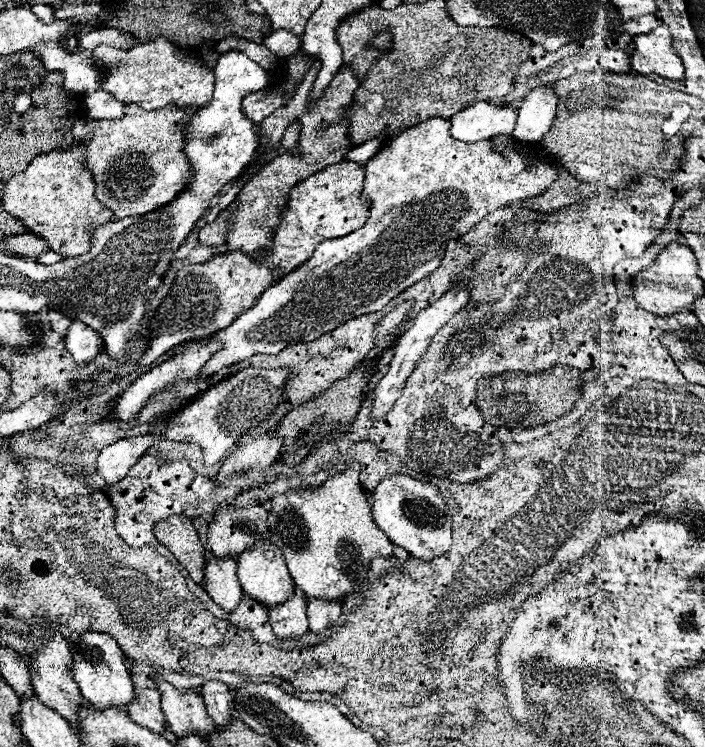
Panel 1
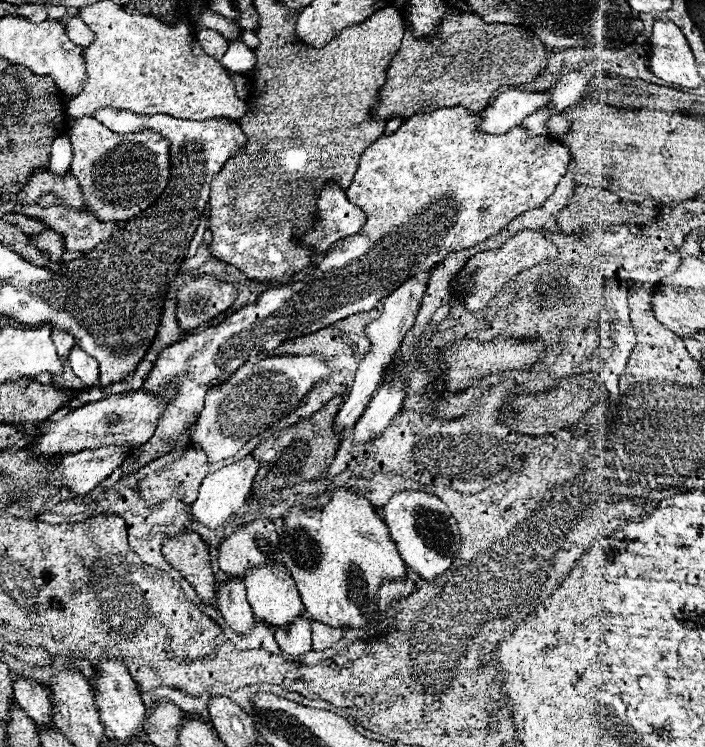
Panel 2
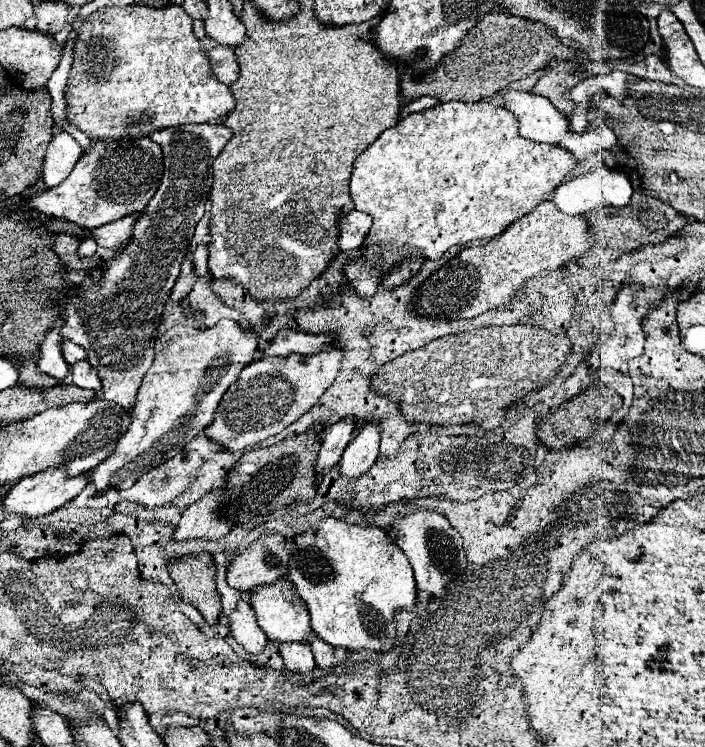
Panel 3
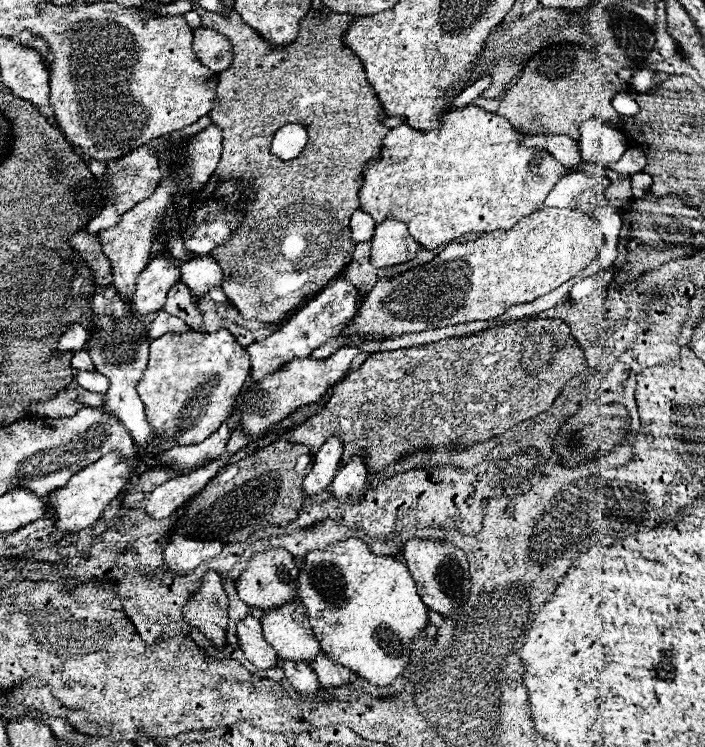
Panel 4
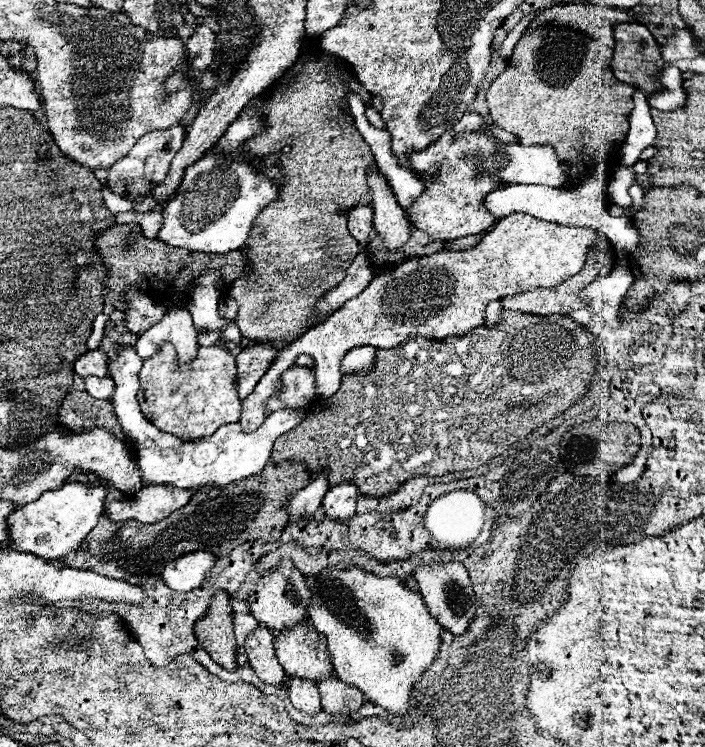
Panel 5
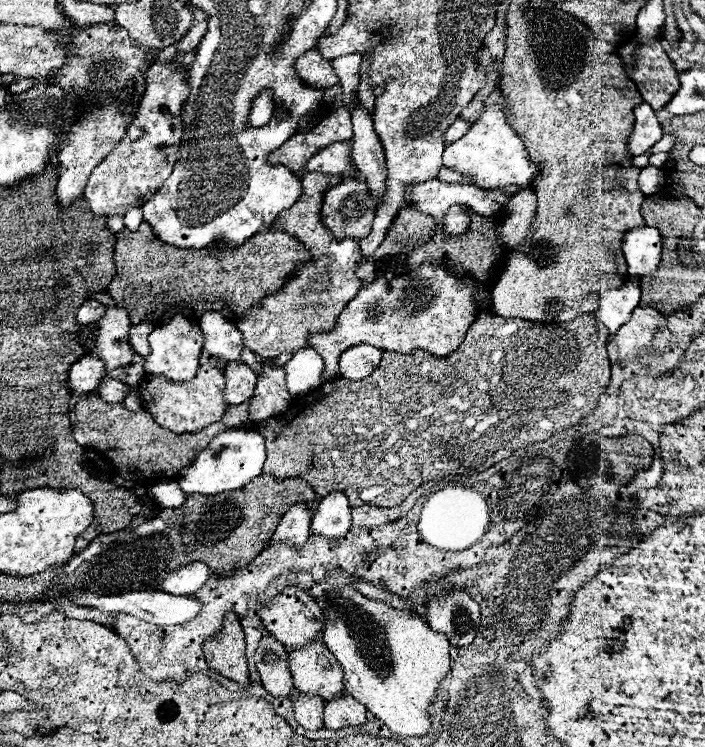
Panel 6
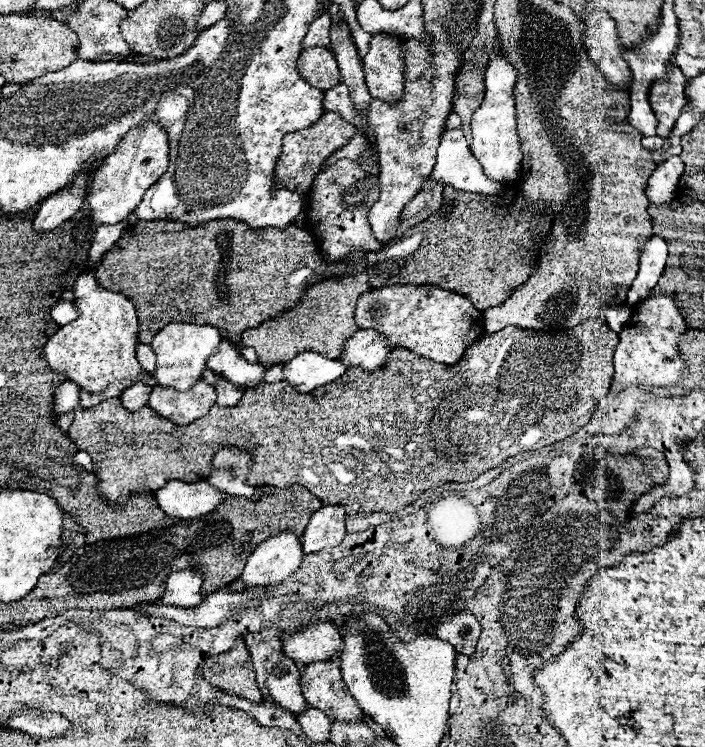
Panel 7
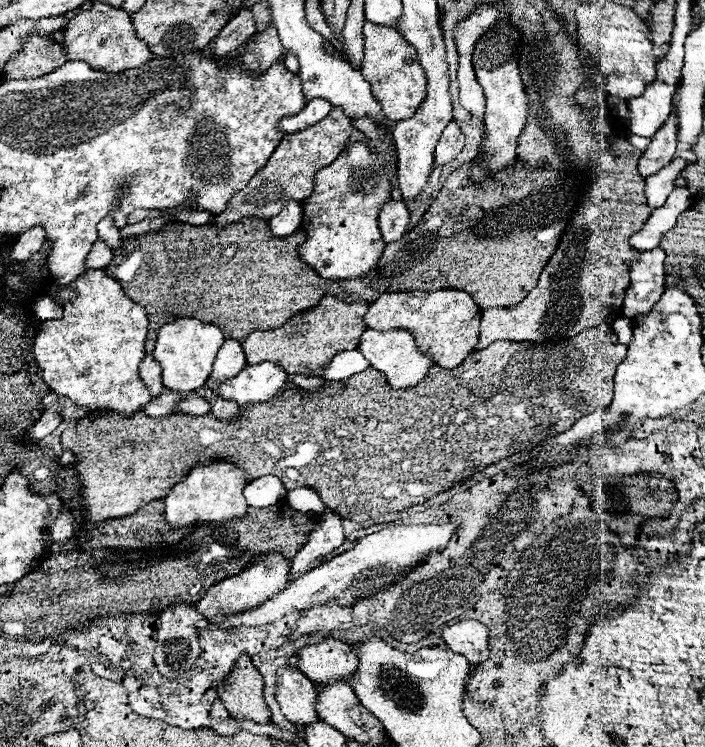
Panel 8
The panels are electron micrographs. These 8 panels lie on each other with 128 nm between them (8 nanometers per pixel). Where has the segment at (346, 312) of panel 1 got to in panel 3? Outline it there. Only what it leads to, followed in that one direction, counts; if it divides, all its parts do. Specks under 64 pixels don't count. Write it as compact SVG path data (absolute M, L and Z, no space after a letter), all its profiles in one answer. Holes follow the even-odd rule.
M446 102L446 104L440 104L440 106L424 110L424 112L412 112L404 120L400 120L394 128L384 130L378 136L378 140L374 140L354 162L354 170L352 170L352 178L350 178L350 194L352 194L356 210L370 214L374 218L374 222L372 222L372 228L370 228L370 232L368 232L364 244L362 244L362 254L356 260L346 260L344 262L344 276L346 276L348 284L352 288L356 288L358 296L372 298L376 294L376 290L378 290L378 284L382 284L382 278L388 276L388 272L392 268L396 268L396 264L400 264L400 262L406 262L408 258L436 260L436 258L442 258L450 248L468 244L472 240L494 238L496 234L504 232L506 226L510 226L518 218L532 212L538 204L546 202L550 198L550 194L554 192L554 188L564 180L564 176L574 166L576 166L576 158L572 156L570 150L566 150L566 148L562 148L558 144L542 144L542 142L522 138L518 134L516 118L504 106L496 106L496 104L490 104L490 102ZM226 318L206 330L196 330L196 328L178 324L170 328L164 336L160 336L154 346L154 354L156 354L154 362L150 370L146 372L136 394L130 428L120 438L116 452L92 470L92 486L98 492L108 488L128 490L130 486L134 486L134 482L142 474L166 462L174 454L178 454L194 436L202 432L202 428L206 428L206 424L214 420L214 412L220 404L220 396L228 390L230 384L236 382L236 376L240 374L240 370L252 362L256 350L258 350L256 334L252 330L244 330L236 320L226 320Z

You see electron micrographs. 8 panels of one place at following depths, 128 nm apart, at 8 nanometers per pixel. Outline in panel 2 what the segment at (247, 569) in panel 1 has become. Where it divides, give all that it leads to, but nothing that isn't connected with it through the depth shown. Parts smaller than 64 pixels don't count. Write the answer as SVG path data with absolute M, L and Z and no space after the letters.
M266 562L254 568L248 568L244 574L244 584L246 584L246 596L248 602L254 610L254 614L270 624L270 626L288 626L296 616L300 616L304 612L304 604L300 600L300 594L296 592L294 580L288 572L288 568L282 562Z

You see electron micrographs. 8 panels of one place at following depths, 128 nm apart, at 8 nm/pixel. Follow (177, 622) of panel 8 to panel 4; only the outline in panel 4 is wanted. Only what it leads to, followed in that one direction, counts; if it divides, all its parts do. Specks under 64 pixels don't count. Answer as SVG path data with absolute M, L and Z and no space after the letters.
M176 534L164 550L164 560L172 572L190 572L192 568L196 568L196 564L216 556L220 550L222 546L208 546L198 538Z

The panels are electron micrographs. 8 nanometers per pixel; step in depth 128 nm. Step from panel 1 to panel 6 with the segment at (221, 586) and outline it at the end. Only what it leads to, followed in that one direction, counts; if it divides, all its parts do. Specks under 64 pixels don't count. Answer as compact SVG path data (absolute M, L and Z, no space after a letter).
M262 636L254 652L256 670L262 686L276 698L288 698L292 694L292 676L288 672L288 652L274 636Z

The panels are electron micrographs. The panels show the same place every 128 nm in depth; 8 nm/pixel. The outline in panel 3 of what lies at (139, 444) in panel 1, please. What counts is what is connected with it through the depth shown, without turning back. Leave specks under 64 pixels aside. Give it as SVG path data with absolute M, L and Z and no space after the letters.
M64 466L46 468L42 472L36 472L32 476L26 476L18 484L14 484L10 488L10 492L6 494L6 498L4 498L4 508L8 512L18 512L18 514L22 514L26 518L46 516L46 514L52 514L54 510L62 508L72 498L76 498L88 484L90 484L90 470L72 478L72 476L68 476L68 472L66 472Z

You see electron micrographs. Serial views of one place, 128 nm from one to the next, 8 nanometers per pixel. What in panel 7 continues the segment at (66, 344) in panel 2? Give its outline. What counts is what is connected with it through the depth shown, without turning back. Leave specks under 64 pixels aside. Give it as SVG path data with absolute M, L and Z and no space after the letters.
M62 382L58 388L56 388L56 394L54 394L54 404L56 404L56 414L58 416L64 416L66 412L78 408L78 402L80 402L80 386L74 384L74 382Z

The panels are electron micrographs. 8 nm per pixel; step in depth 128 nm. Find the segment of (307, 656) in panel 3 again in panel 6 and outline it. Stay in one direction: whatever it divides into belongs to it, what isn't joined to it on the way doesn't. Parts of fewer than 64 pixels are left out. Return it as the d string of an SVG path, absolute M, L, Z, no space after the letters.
M298 692L294 698L294 716L298 724L308 730L318 730L324 726L322 708L324 708L324 700L320 696Z

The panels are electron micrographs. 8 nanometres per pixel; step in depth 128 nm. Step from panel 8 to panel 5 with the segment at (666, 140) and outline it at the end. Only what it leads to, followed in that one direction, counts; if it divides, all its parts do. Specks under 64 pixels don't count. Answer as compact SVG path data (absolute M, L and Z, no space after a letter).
M626 22L626 24L616 24L614 30L614 54L612 54L612 62L610 68L614 72L614 76L620 82L632 84L638 90L642 90L644 94L654 94L662 90L662 84L658 80L654 80L654 76L658 74L658 70L664 66L662 56L660 56L660 46L654 40L654 36L650 34L650 30L640 24L640 22Z

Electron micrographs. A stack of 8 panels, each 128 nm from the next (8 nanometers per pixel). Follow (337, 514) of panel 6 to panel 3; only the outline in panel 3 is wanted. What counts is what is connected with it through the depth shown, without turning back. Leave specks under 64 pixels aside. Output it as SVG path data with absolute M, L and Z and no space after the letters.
M370 420L360 428L360 432L352 438L340 460L344 478L356 478L368 472L368 468L378 458L380 434L382 434L382 426L378 424L378 420Z

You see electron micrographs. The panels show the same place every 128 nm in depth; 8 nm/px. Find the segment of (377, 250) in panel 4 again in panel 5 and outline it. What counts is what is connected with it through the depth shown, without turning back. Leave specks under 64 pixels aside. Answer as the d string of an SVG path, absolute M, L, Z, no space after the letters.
M370 172L368 174L368 184L372 188L372 204L374 204L374 230L376 234L382 238L382 250L394 252L394 250L402 250L406 246L406 242L410 240L410 224L404 218L404 210L402 206L396 202L392 188L388 186L386 178L380 172Z

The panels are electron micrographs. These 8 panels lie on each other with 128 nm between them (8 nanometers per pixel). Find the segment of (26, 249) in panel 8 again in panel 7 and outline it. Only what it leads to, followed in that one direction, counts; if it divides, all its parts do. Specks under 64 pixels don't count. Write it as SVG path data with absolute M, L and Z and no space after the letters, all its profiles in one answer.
M82 168L80 176L76 176L72 180L72 184L68 184L66 188L58 190L52 196L48 196L40 204L40 210L34 218L34 228L38 232L42 232L48 228L56 228L56 224L62 224L64 220L72 218L84 202L86 182L88 182L88 172Z

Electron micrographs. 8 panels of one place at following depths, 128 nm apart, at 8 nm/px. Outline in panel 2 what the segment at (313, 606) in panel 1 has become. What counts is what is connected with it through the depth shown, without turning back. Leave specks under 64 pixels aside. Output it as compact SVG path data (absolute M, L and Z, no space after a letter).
M312 620L312 646L314 646L314 650L324 650L324 648L332 646L334 642L338 642L340 638L342 638L340 628L332 628L324 622Z

